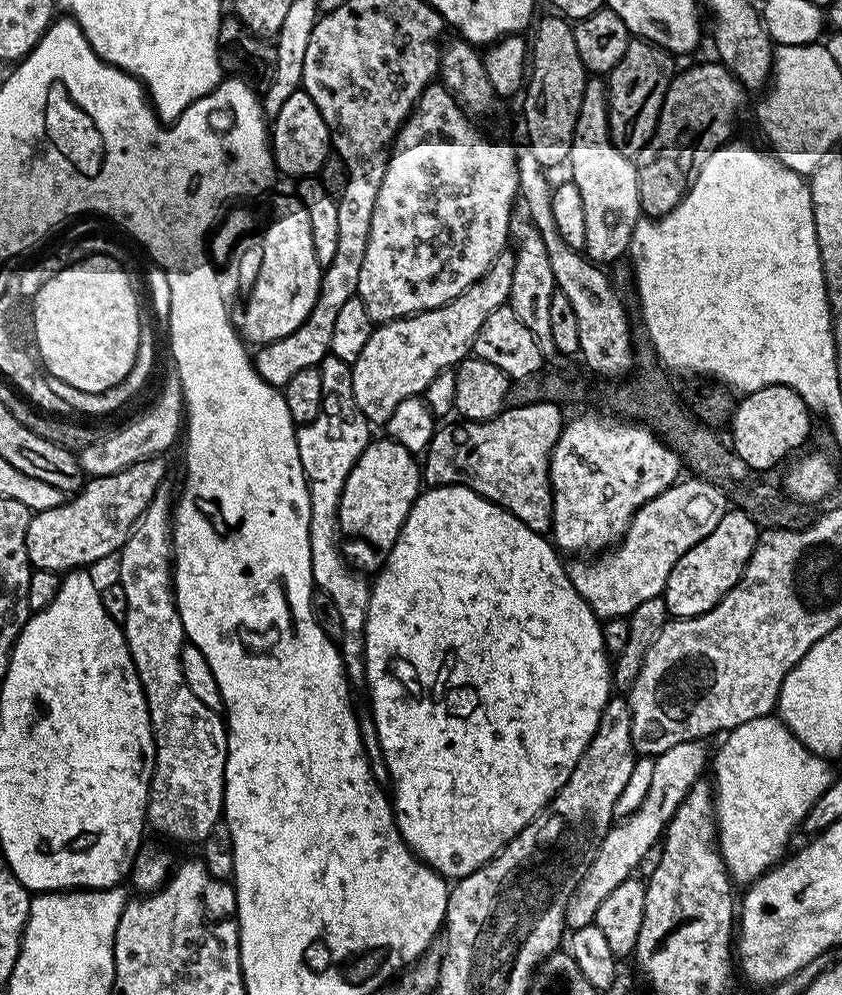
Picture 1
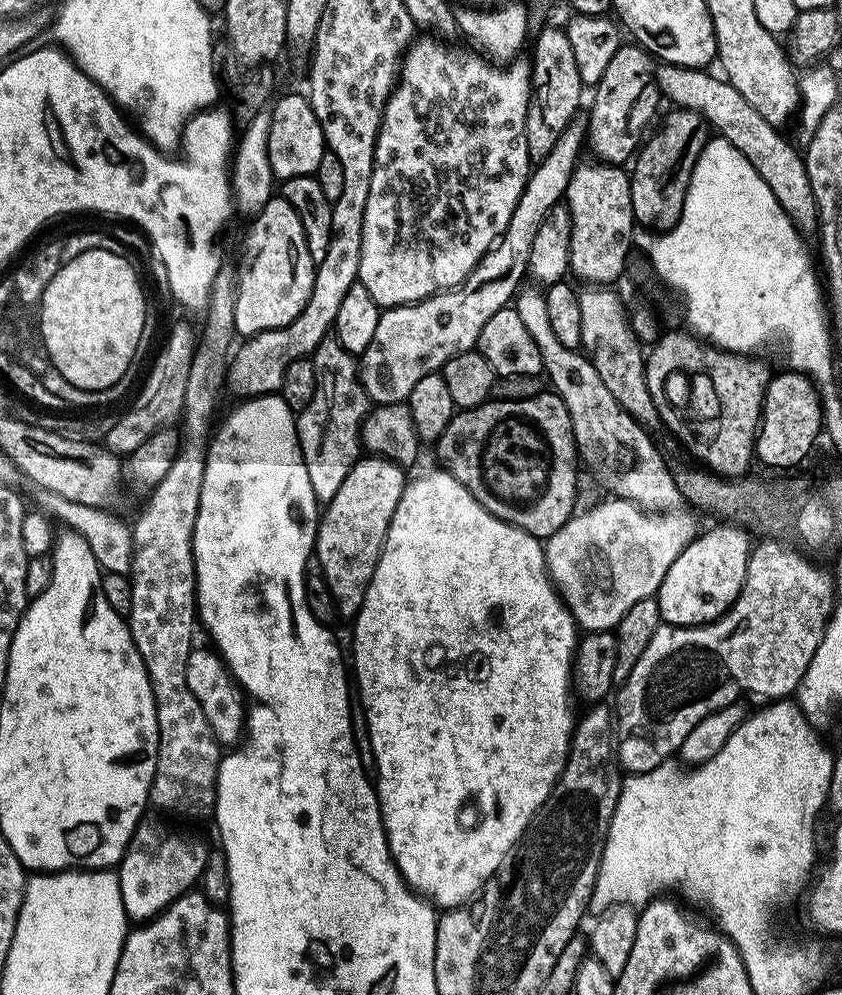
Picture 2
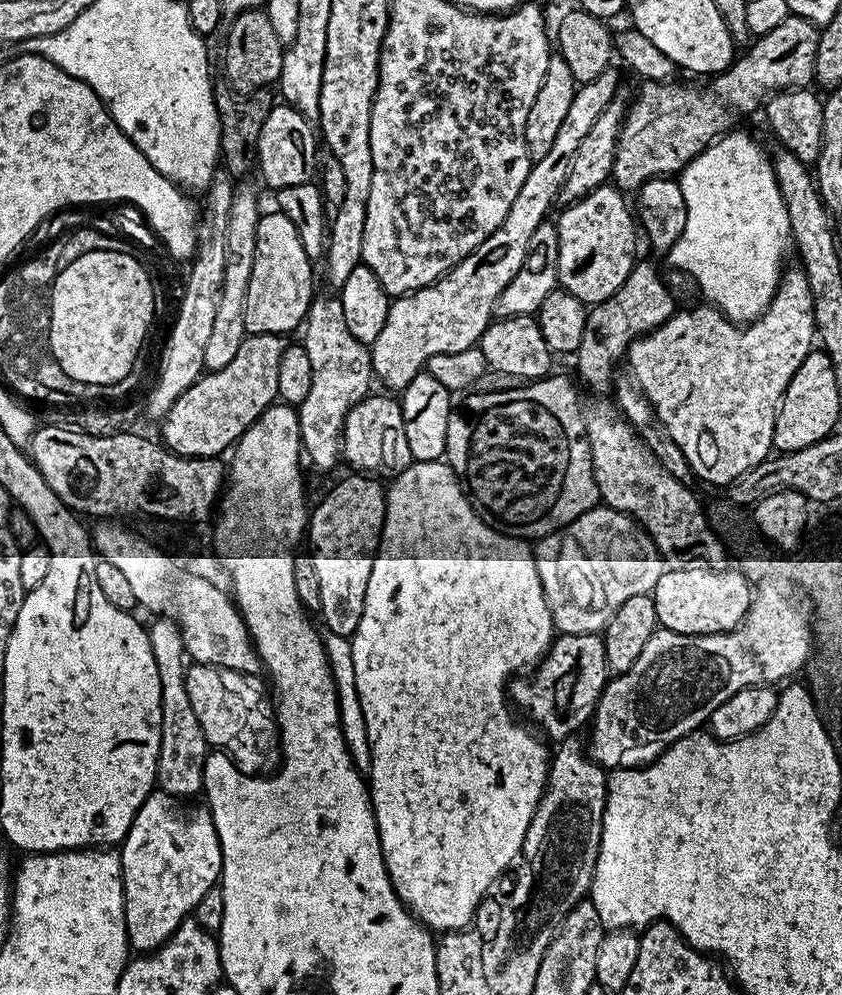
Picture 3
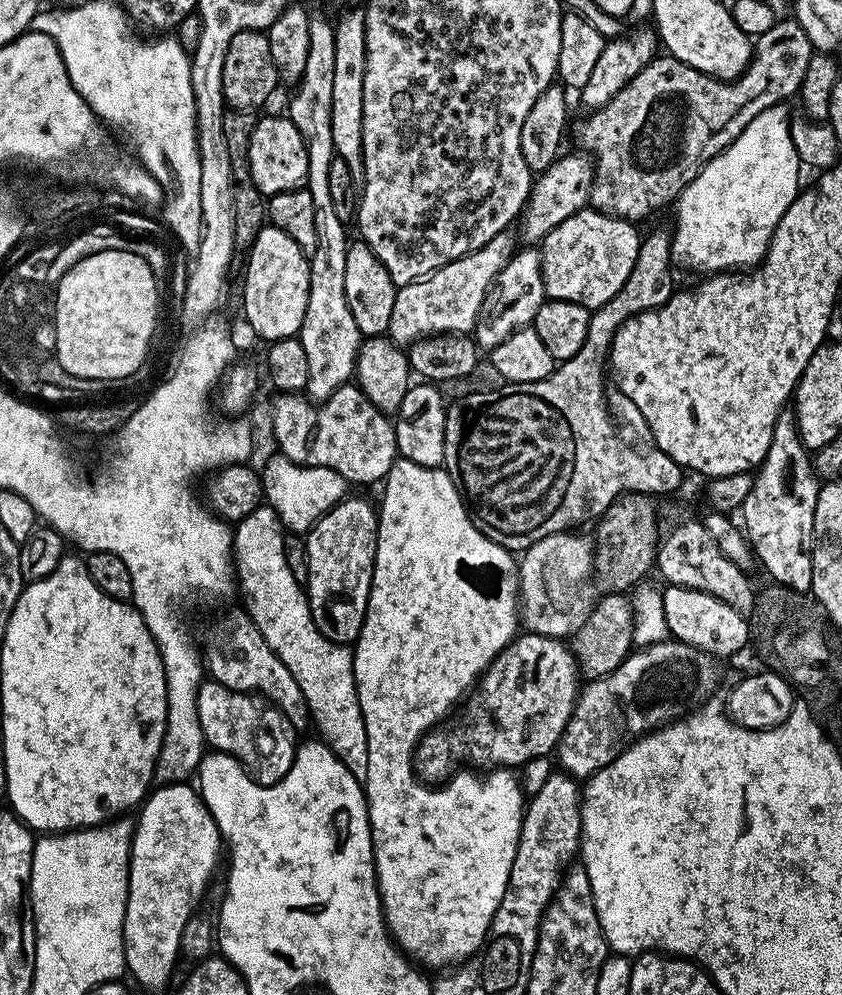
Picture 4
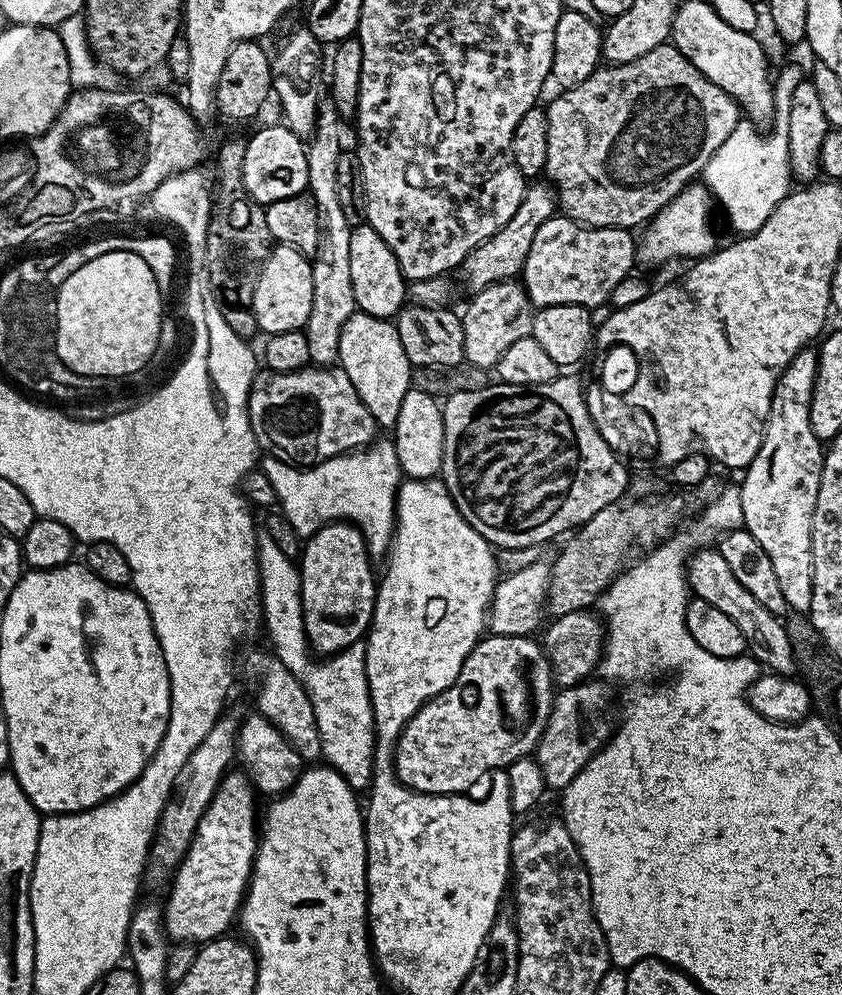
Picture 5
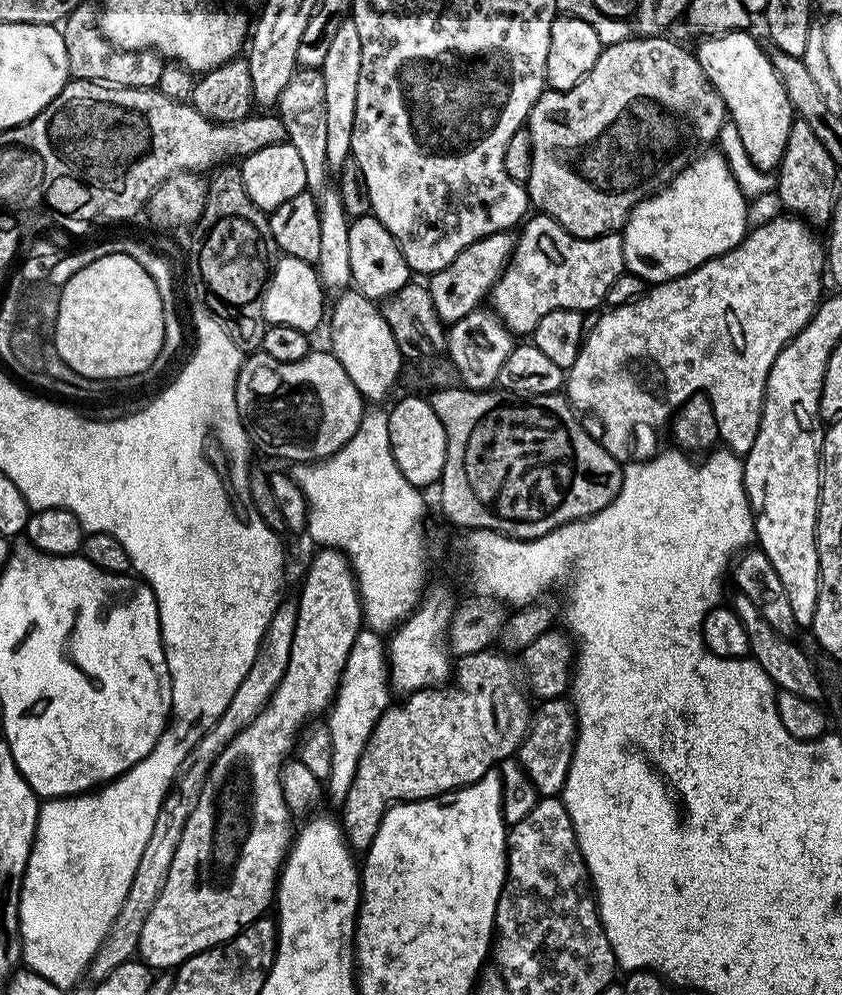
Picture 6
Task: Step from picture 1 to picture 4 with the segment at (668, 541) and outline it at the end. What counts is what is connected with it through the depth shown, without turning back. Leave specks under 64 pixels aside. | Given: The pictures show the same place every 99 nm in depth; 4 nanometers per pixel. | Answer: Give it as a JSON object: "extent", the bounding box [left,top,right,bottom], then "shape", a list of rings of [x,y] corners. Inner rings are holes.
{"extent":[518,530,592,638],"shape":[[[569,530],[550,534],[523,549],[518,560],[520,611],[528,632],[568,638],[592,613],[592,544],[578,533]]]}

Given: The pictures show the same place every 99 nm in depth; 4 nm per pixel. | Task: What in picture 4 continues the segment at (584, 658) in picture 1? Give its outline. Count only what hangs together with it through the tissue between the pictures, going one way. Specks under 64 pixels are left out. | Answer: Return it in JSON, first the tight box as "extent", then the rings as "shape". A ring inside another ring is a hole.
{"extent":[353,458,526,969],"shape":[[[397,458],[390,466],[386,479],[383,481],[384,501],[378,504],[378,519],[380,525],[376,531],[376,561],[374,562],[374,574],[372,575],[372,585],[370,586],[370,598],[368,599],[368,612],[364,616],[364,625],[360,631],[360,637],[354,641],[353,651],[353,676],[356,679],[358,705],[362,710],[362,718],[365,719],[366,740],[369,743],[369,758],[367,759],[366,778],[362,783],[364,789],[364,799],[368,802],[368,821],[370,822],[370,830],[372,831],[372,849],[374,850],[374,863],[376,864],[376,881],[380,887],[380,901],[384,907],[384,921],[388,923],[388,932],[392,935],[392,939],[396,941],[401,952],[407,954],[417,965],[423,966],[425,969],[436,968],[443,969],[445,966],[455,965],[457,962],[463,962],[478,951],[484,945],[484,939],[488,936],[488,927],[494,918],[494,914],[498,910],[498,906],[502,902],[502,898],[506,894],[506,886],[508,879],[512,873],[512,863],[514,862],[514,854],[518,850],[518,838],[522,830],[522,822],[524,821],[524,810],[526,807],[526,793],[520,783],[520,777],[515,771],[499,766],[491,769],[487,774],[477,774],[472,770],[460,770],[455,773],[447,782],[441,783],[439,786],[429,786],[421,781],[416,774],[414,767],[414,757],[416,754],[416,745],[420,743],[422,730],[431,730],[441,723],[440,720],[460,699],[463,701],[465,697],[473,691],[474,685],[484,675],[484,671],[492,664],[492,660],[499,652],[502,652],[507,644],[512,643],[518,635],[518,629],[522,624],[522,613],[520,611],[520,573],[518,571],[518,560],[509,549],[501,546],[498,542],[494,542],[490,538],[486,538],[486,534],[482,534],[482,530],[476,528],[475,522],[472,520],[468,511],[468,505],[455,482],[452,481],[452,475],[443,467],[427,468],[426,466],[418,466],[418,462],[410,462],[403,458]]]}

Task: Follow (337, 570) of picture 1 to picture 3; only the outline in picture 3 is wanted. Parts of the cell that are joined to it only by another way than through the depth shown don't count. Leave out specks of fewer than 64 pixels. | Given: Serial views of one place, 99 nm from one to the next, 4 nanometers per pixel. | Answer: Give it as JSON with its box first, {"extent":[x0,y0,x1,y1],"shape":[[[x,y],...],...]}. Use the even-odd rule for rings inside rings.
{"extent":[298,295,374,472],"shape":[[[317,295],[308,306],[308,314],[302,325],[302,343],[310,354],[310,367],[314,369],[314,383],[306,402],[298,406],[300,418],[300,442],[303,451],[312,459],[312,464],[328,472],[342,460],[342,437],[346,414],[365,396],[374,384],[372,353],[369,345],[358,342],[346,328],[342,314],[342,302],[335,295]]]}

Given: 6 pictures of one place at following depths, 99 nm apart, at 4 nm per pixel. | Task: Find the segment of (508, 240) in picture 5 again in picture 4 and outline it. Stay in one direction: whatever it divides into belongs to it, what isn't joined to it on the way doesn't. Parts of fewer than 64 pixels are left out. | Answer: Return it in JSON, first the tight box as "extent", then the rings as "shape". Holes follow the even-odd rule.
{"extent":[518,151,593,245],"shape":[[[579,151],[561,155],[546,170],[539,173],[532,181],[532,193],[524,205],[522,215],[519,217],[520,232],[518,236],[525,245],[539,245],[554,230],[554,226],[562,226],[566,218],[583,212],[589,207],[592,199],[592,170],[593,161]]]}

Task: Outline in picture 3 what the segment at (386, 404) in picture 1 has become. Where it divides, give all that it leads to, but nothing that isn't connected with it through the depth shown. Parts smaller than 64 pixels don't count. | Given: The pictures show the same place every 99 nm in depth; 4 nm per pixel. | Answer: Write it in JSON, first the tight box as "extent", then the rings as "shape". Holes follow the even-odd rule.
{"extent":[370,66,620,390],"shape":[[[612,66],[598,74],[594,82],[579,85],[566,119],[550,146],[550,154],[533,163],[502,226],[498,226],[498,230],[482,242],[482,246],[462,258],[462,262],[455,264],[439,280],[416,292],[395,297],[389,303],[386,323],[370,345],[372,370],[379,383],[381,380],[388,388],[402,390],[421,372],[428,360],[434,358],[434,354],[454,354],[479,345],[480,336],[494,319],[502,290],[510,286],[514,274],[518,274],[518,270],[522,270],[522,262],[526,262],[530,237],[540,224],[549,219],[548,211],[552,203],[557,203],[568,172],[572,169],[578,145],[586,134],[590,134],[590,126],[598,122],[598,114],[602,114],[602,110],[617,99],[619,88],[620,76]]]}

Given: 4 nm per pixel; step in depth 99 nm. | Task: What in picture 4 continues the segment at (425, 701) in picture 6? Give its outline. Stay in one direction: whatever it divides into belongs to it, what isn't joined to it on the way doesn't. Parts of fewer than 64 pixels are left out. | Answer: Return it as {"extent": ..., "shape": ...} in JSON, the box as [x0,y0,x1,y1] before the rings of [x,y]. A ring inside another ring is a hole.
{"extent":[414,632,581,786],"shape":[[[537,632],[517,635],[493,658],[491,666],[480,677],[474,695],[467,701],[468,713],[464,716],[464,724],[456,724],[453,728],[437,726],[421,735],[414,757],[417,776],[421,781],[436,786],[447,781],[461,766],[467,765],[464,764],[467,760],[477,764],[472,766],[480,770],[497,766],[512,770],[539,756],[552,756],[562,738],[562,730],[566,730],[566,722],[570,722],[581,687],[580,665],[563,639],[539,636]]]}

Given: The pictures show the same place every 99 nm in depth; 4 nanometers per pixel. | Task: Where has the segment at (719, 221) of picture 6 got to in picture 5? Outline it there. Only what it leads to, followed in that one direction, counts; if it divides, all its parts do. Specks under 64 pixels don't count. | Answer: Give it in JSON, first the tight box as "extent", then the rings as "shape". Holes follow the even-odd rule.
{"extent":[636,182,718,264],"shape":[[[693,182],[688,185],[687,188],[682,189],[676,195],[671,202],[669,202],[666,207],[664,207],[661,212],[659,212],[658,215],[652,217],[651,220],[648,221],[646,227],[643,229],[644,232],[644,241],[641,239],[639,243],[636,245],[636,260],[639,261],[639,263],[644,264],[668,264],[671,262],[671,260],[680,260],[683,258],[683,256],[692,256],[691,258],[703,258],[706,256],[712,255],[713,252],[716,251],[718,247],[718,241],[716,241],[716,236],[714,233],[712,233],[712,200],[714,204],[714,196],[711,191],[703,183],[700,182]]]}

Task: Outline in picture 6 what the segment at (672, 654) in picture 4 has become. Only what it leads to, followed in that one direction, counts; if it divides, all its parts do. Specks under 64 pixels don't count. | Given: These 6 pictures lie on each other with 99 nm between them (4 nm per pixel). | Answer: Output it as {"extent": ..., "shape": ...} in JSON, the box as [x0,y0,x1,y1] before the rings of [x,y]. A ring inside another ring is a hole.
{"extent":[518,699,576,798],"shape":[[[567,699],[545,700],[533,711],[528,736],[520,743],[518,759],[524,775],[534,782],[537,793],[544,798],[556,798],[563,793],[566,774],[576,745],[576,713]]]}

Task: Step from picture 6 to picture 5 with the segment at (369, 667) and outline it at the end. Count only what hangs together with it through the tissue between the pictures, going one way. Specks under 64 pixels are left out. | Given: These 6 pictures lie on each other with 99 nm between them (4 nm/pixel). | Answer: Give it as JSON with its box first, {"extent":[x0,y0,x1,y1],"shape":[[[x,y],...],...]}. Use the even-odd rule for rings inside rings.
{"extent":[256,530,375,791],"shape":[[[265,530],[257,533],[256,548],[262,624],[265,633],[268,632],[271,651],[307,691],[318,721],[319,736],[322,738],[321,755],[325,763],[342,774],[353,791],[367,791],[372,782],[375,724],[369,680],[366,678],[366,642],[361,640],[341,652],[315,658],[305,638],[299,567],[279,550]]]}

